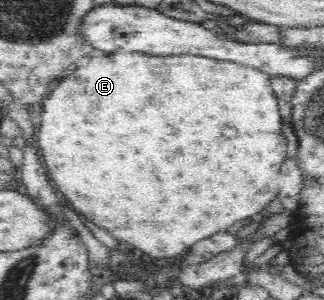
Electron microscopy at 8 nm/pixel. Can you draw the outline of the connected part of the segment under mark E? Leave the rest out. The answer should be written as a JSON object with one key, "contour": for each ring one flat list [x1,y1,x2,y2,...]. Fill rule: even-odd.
{"contour":[[116,53,104,55,102,59,92,58,86,65,76,67,58,85,55,85,48,97,45,97,44,119,37,133,38,145,48,168,49,178,56,183,58,191,64,193,67,204,84,213,96,225,108,229,116,239,134,245,154,259,174,257,190,249,194,243,208,239,216,233,228,231,234,223,249,219,270,207,278,197,280,167,286,161,286,137,282,133,284,122,278,105,271,77,266,73,247,65,211,57,184,54,183,56,156,56,145,53]]}

